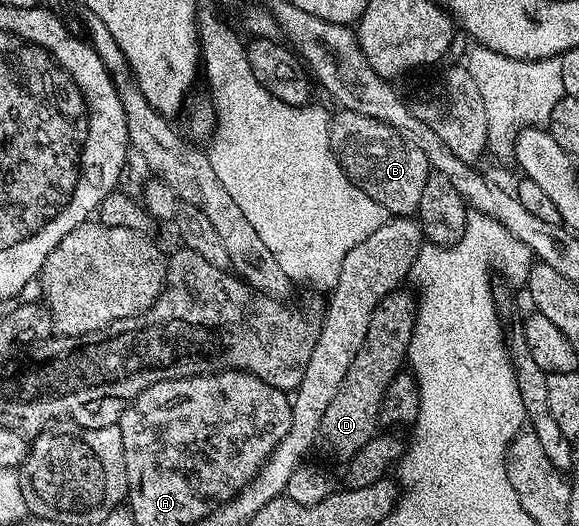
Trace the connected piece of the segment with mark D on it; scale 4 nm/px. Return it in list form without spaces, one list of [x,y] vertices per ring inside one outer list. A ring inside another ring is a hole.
[[[390,292],[382,299],[380,306],[372,310],[372,322],[368,322],[364,346],[356,350],[352,366],[348,366],[348,374],[344,374],[340,390],[336,390],[336,398],[332,398],[328,410],[324,410],[324,418],[320,418],[317,443],[323,444],[328,451],[335,452],[338,456],[353,456],[354,452],[360,450],[379,431],[378,407],[384,390],[388,390],[388,382],[392,382],[395,374],[403,371],[406,364],[406,351],[418,313],[415,293],[410,292]]]

